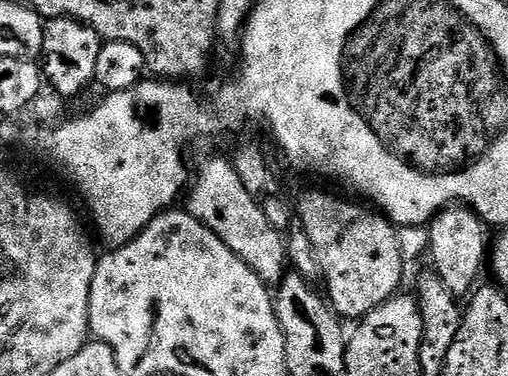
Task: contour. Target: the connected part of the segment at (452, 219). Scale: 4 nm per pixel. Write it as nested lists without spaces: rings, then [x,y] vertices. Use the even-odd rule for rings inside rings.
[[[446,207],[434,215],[427,226],[429,230],[428,260],[433,260],[432,272],[436,273],[443,287],[461,299],[474,292],[478,284],[477,275],[487,263],[487,248],[491,237],[488,237],[487,227],[483,221],[467,207]],[[485,255],[485,257],[484,257]],[[465,293],[465,294],[464,294]]]

